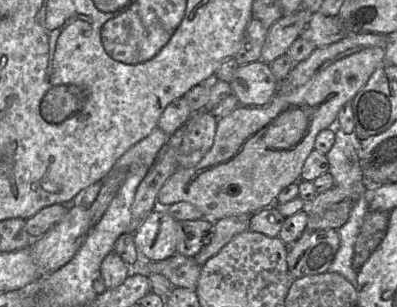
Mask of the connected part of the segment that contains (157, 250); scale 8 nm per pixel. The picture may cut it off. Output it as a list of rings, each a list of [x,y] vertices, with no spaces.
[[[156,207],[133,234],[138,254],[150,261],[162,261],[177,254],[180,226],[181,222],[166,208]]]

